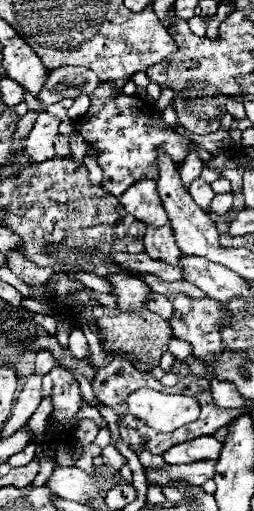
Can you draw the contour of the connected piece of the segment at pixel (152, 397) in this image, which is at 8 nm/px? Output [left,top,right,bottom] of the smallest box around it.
[128,389,200,433]

